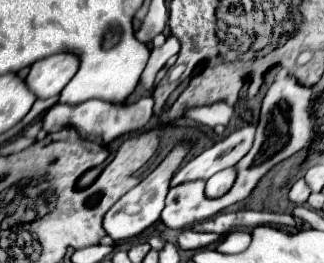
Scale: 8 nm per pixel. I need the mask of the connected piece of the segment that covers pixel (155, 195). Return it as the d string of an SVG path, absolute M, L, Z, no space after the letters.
M178 143L175 147L164 157L164 161L150 173L146 175L146 179L142 179L134 189L130 189L124 197L120 197L110 211L104 215L104 229L112 239L128 239L134 237L138 233L142 233L146 227L150 227L154 221L158 221L160 211L164 207L164 197L170 189L170 179L172 175L178 171L178 167L182 165L184 157L188 155L191 145L188 143Z

